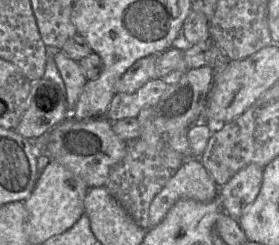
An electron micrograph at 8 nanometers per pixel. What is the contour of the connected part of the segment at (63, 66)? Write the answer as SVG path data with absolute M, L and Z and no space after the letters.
M62 51L54 52L54 61L66 87L68 111L73 110L88 79L80 64L67 57Z

